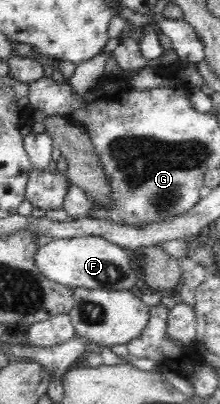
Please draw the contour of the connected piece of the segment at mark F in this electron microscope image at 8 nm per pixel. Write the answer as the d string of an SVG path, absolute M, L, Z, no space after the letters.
M103 237L55 239L40 247L34 259L41 274L69 289L127 290L127 287L137 281L135 271L129 267L129 257L121 251L121 246L117 247L115 243L107 242Z

